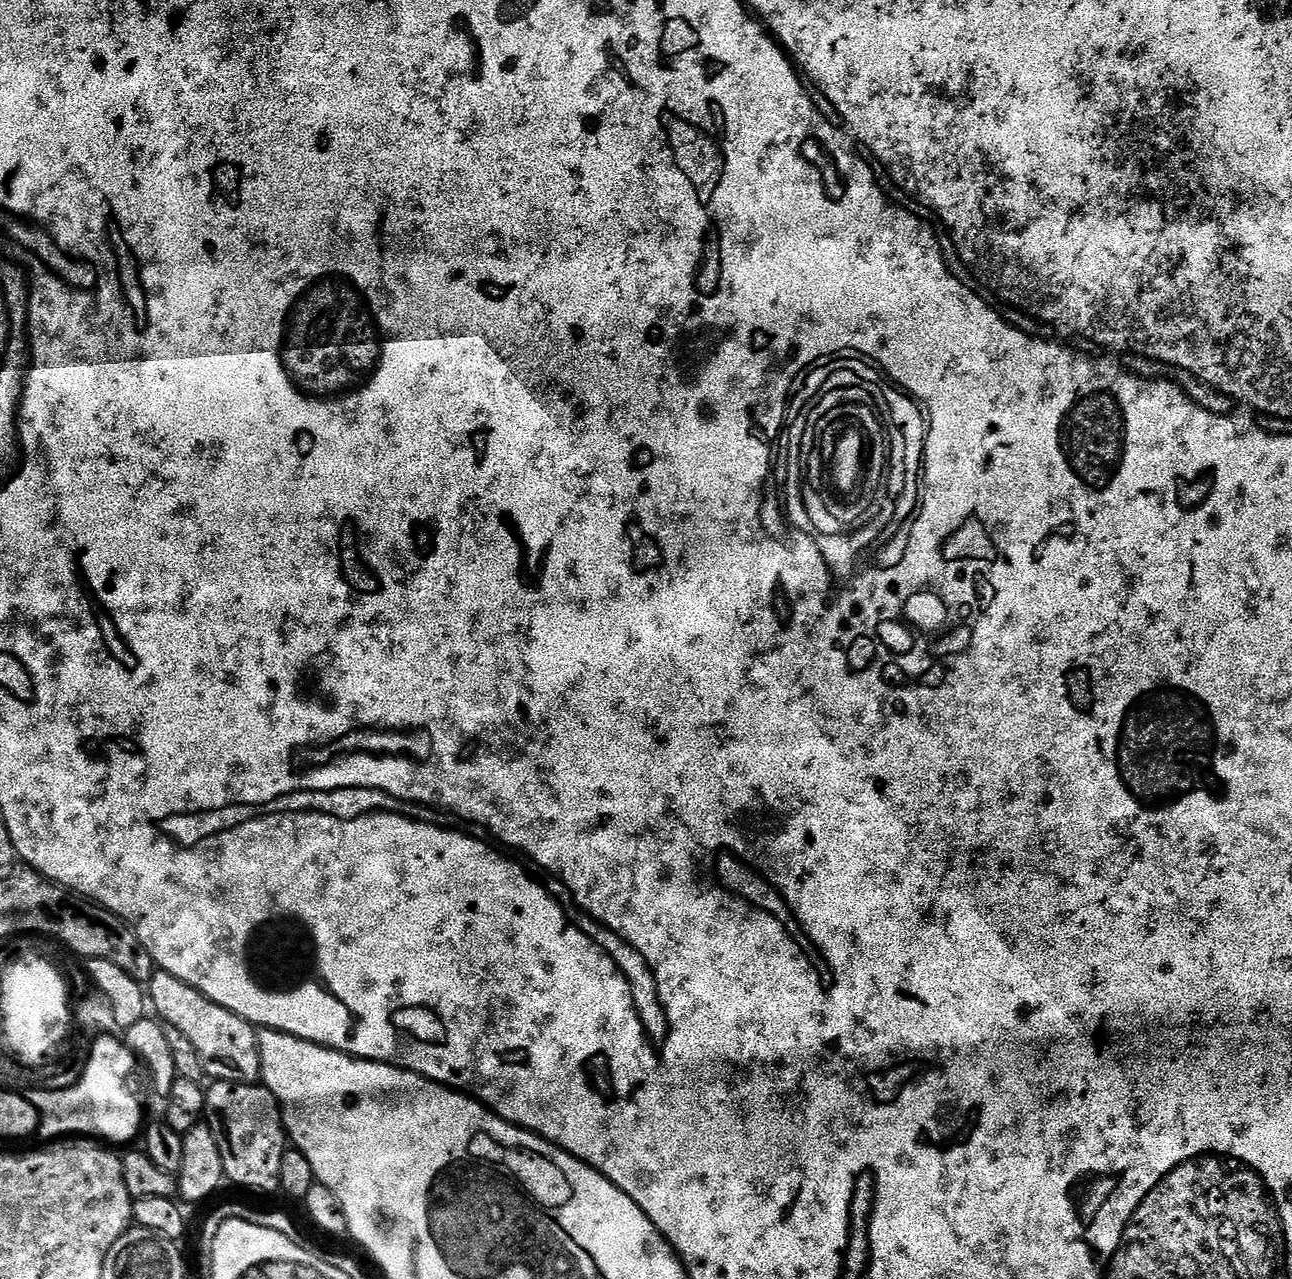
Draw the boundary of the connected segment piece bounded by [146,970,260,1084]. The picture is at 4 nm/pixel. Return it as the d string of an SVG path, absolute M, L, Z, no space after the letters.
M157 970L146 985L146 996L157 1017L163 1023L182 1030L186 1039L198 1050L202 1058L205 1077L215 1082L225 1080L231 1084L255 1084L260 1080L260 1042L253 1025L238 1014L218 1006L194 986L174 978L174 974Z

